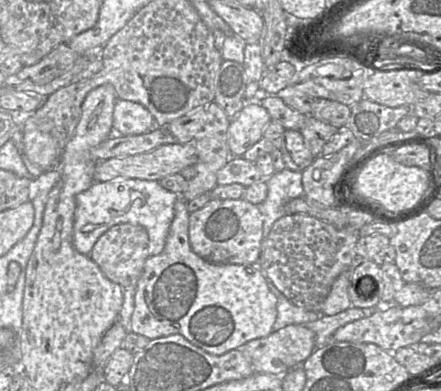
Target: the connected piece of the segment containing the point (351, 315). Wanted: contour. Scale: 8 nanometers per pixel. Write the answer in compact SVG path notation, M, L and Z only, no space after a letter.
M380 300L375 307L371 308L356 308L351 306L333 316L323 315L315 321L300 325L306 326L316 334L315 349L321 348L331 342L332 336L338 328L350 322L369 317L377 310L385 311L391 306L397 305L394 305L394 303L385 303Z

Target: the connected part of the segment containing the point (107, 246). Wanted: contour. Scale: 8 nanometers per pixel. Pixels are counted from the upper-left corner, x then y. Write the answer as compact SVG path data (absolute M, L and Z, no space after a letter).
M130 223L117 224L108 229L98 238L89 254L102 273L123 288L136 286L149 256L147 231L142 226Z

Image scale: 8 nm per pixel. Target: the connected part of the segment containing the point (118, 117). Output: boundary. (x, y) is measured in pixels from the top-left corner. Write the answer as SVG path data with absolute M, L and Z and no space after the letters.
M117 99L113 112L113 130L121 136L140 135L160 128L152 114L141 104Z

